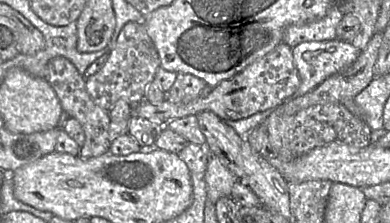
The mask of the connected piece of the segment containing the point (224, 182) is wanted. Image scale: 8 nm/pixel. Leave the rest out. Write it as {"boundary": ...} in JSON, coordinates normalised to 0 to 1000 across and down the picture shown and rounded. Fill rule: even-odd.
{"boundary":[[[538,695],[523,803],[531,892],[546,915],[564,883],[587,883],[597,830],[613,812],[610,789],[587,753],[587,717],[574,695]]]}

